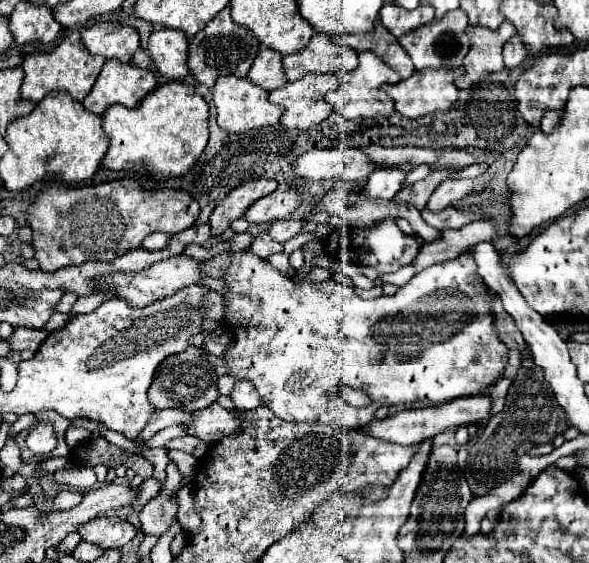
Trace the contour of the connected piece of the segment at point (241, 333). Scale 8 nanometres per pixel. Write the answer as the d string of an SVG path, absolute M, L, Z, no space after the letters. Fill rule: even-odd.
M251 251L233 253L231 263L227 267L227 273L221 277L221 281L229 289L223 295L223 305L225 305L223 321L225 321L225 325L227 325L229 333L231 333L231 345L223 353L223 359L225 359L227 367L229 367L229 375L233 375L235 379L249 379L255 385L257 393L261 395L263 403L273 411L275 417L279 417L283 421L293 421L293 423L319 421L319 423L335 425L335 427L341 427L341 429L361 429L361 427L365 427L373 419L373 415L375 415L375 411L379 407L403 405L403 403L411 403L411 401L443 403L443 401L451 401L451 399L457 399L457 397L479 395L483 389L489 387L489 383L497 381L503 375L503 369L507 365L509 349L499 341L499 337L497 337L497 333L493 329L491 311L489 311L491 301L497 295L477 277L475 261L467 253L463 253L463 255L459 255L459 257L451 259L451 261L445 261L445 263L437 263L437 265L417 273L407 285L399 287L399 291L395 295L391 295L391 297L381 295L379 299L373 299L373 301L365 301L365 299L357 297L353 287L347 287L347 285L343 285L339 281L333 281L333 279L321 281L321 283L313 283L313 281L307 281L307 279L299 281L299 279L293 279L293 277L281 275L269 261L263 261L257 255L251 255Z

